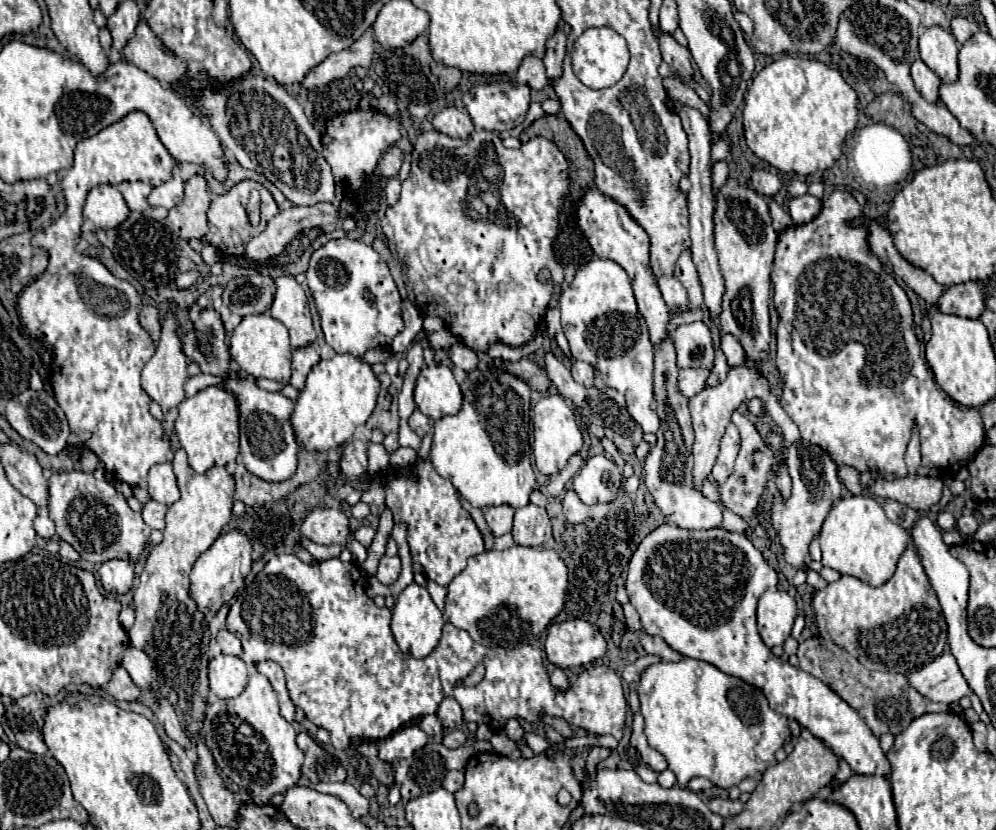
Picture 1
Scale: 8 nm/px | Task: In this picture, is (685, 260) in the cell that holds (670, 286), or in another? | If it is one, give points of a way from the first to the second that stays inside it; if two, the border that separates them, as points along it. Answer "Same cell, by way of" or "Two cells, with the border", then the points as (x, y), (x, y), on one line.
Two cells, with the border (673, 276), (687, 289), (690, 310)

